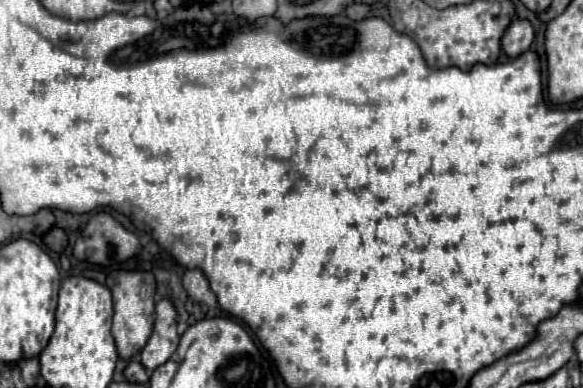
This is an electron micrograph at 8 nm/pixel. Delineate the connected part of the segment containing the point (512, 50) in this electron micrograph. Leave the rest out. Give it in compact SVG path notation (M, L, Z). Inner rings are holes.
M517 18L505 30L503 40L501 40L501 46L503 46L503 52L509 58L517 58L525 50L529 50L531 42L533 42L533 28L531 28L531 24L527 20L519 20Z

